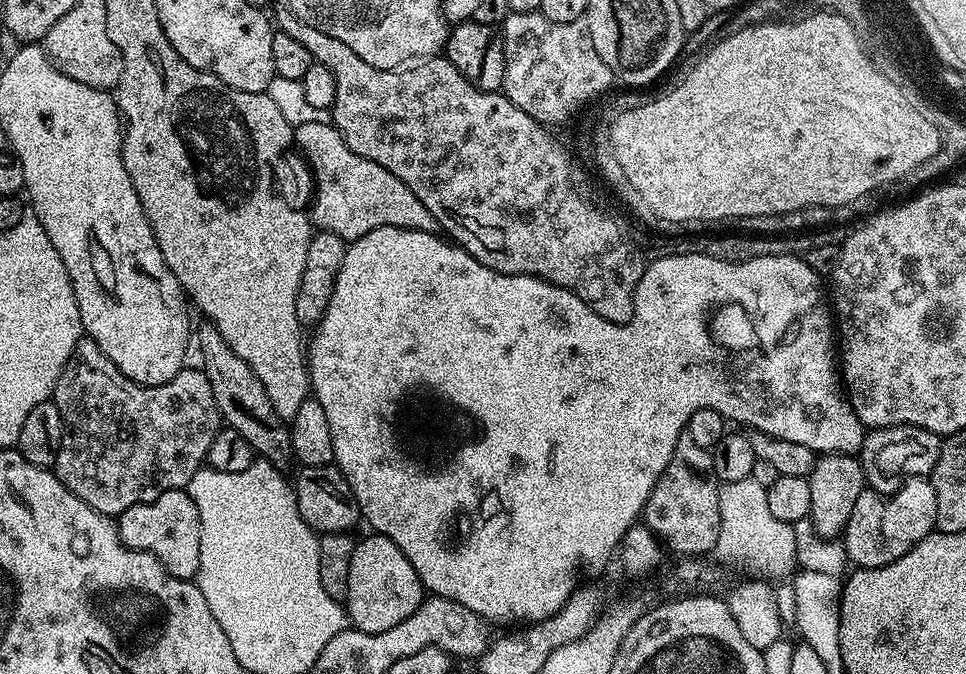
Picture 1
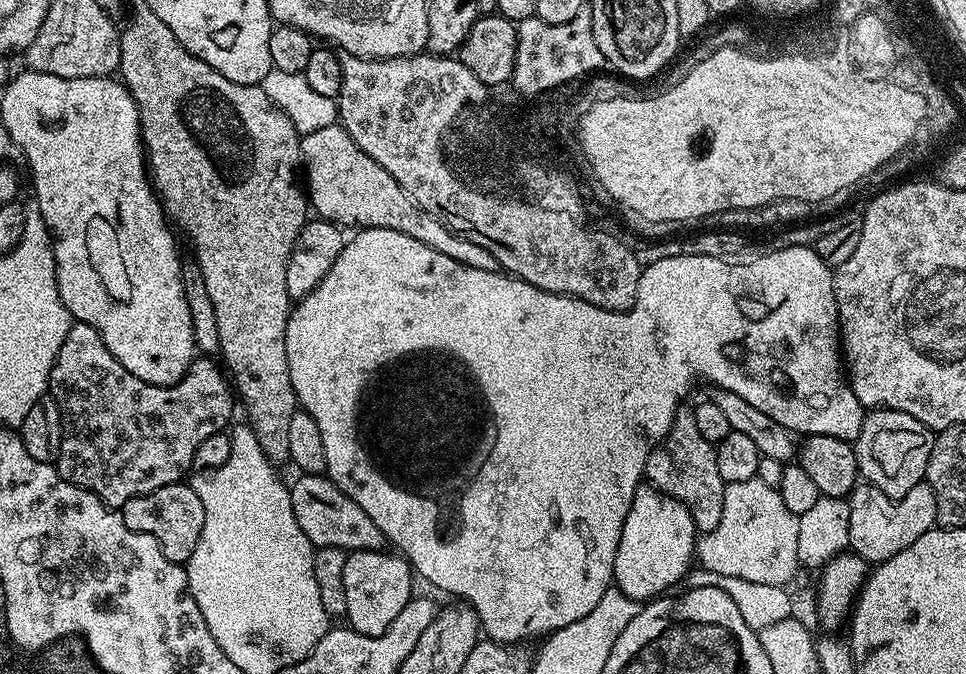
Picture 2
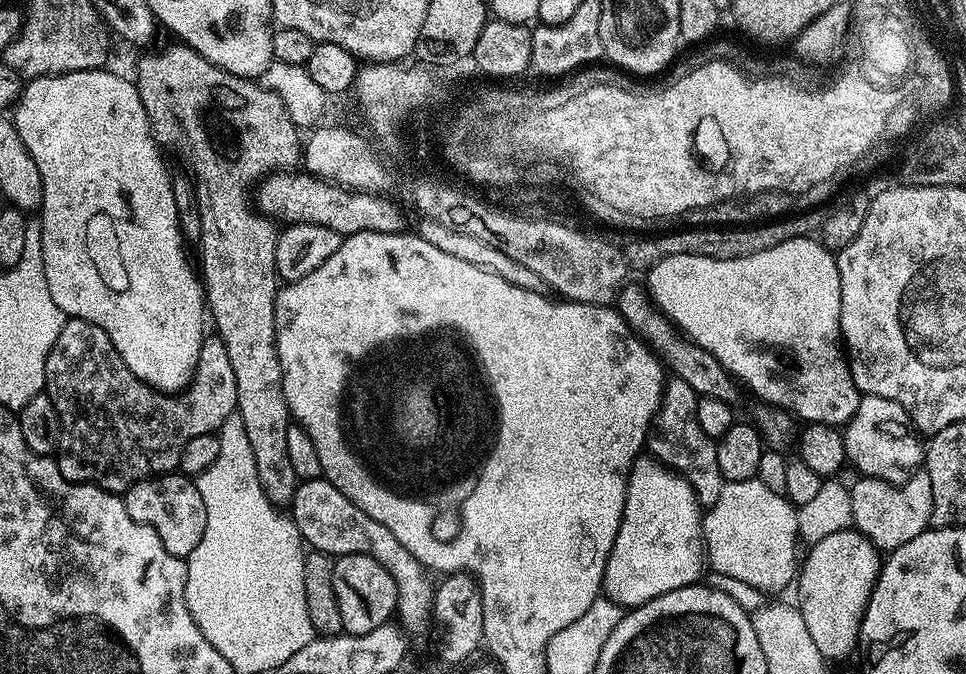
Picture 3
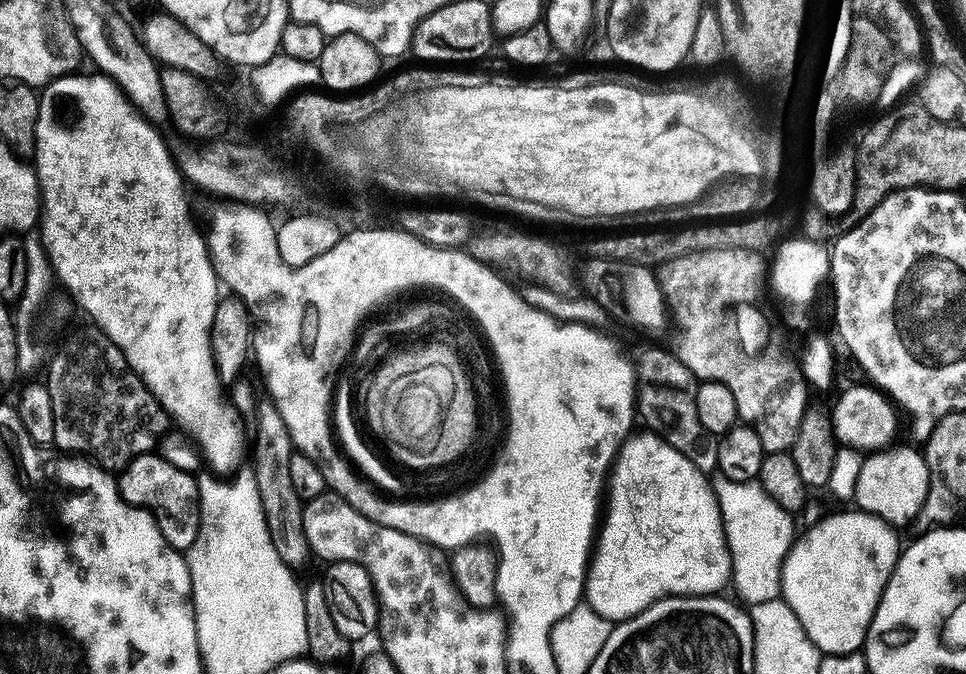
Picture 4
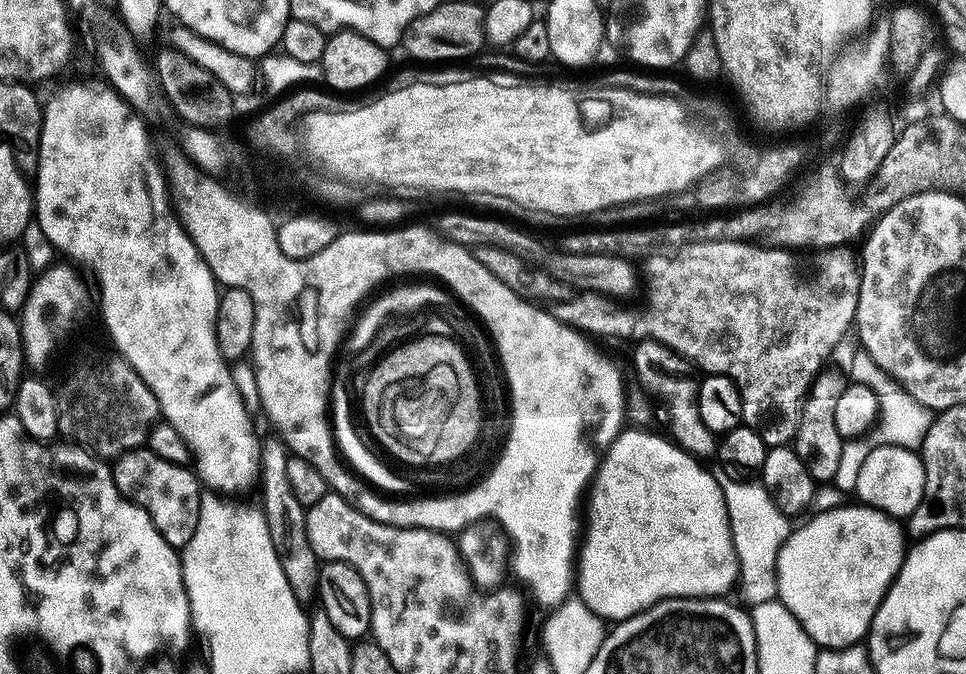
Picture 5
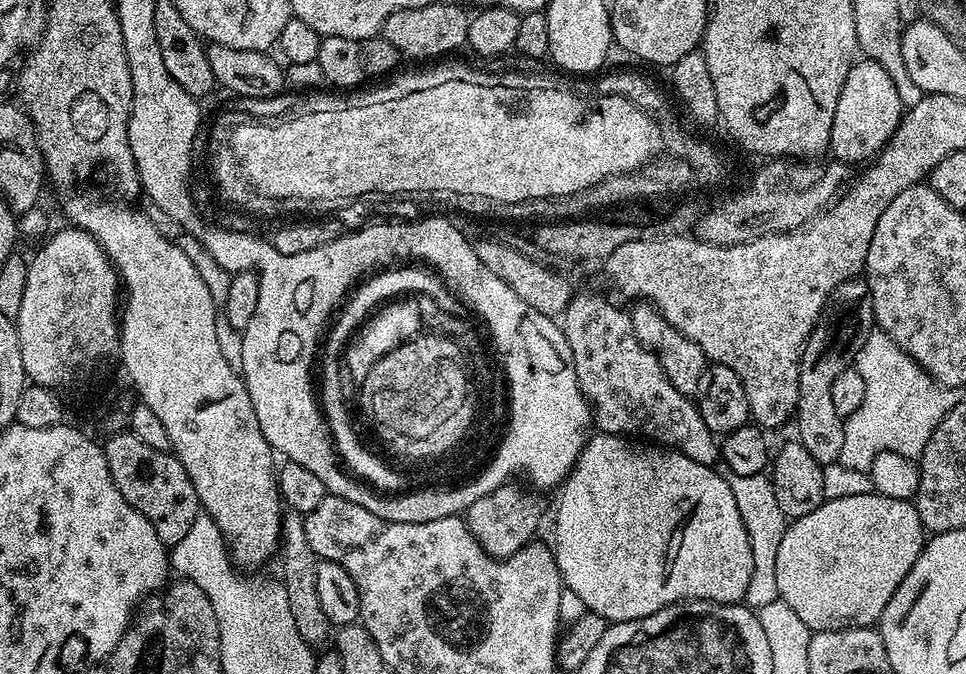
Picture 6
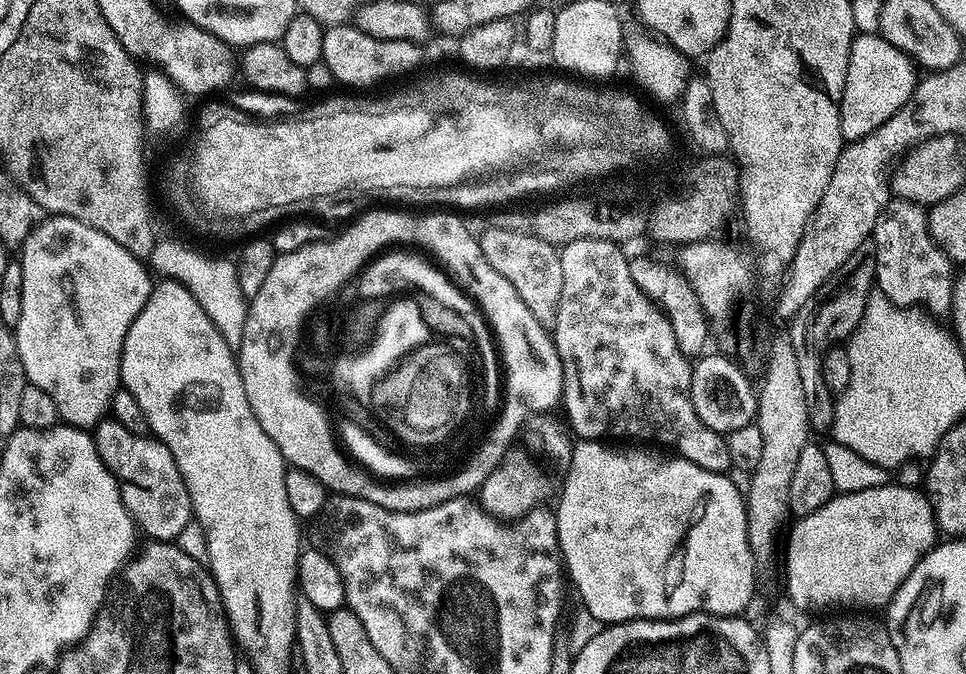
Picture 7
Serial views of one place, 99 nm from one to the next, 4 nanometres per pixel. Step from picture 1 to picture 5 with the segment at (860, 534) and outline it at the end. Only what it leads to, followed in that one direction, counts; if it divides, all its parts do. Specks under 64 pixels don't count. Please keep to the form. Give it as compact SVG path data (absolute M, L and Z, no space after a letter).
M877 444L859 467L854 494L867 507L877 508L893 518L907 518L921 501L924 486L924 463L913 449Z

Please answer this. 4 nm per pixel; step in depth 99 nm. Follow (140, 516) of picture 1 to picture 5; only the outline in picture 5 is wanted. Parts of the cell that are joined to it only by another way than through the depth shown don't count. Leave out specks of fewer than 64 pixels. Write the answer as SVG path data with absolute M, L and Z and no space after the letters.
M146 446L132 448L115 457L111 469L114 482L122 495L150 514L150 522L158 526L158 534L166 538L170 547L183 550L186 542L194 538L194 530L198 530L202 484L195 471L183 464L166 462L166 458L158 458L158 454Z

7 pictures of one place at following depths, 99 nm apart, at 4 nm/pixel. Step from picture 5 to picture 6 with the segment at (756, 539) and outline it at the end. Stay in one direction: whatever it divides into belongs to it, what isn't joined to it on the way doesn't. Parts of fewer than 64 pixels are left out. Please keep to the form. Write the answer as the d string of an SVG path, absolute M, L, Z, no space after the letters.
M723 463L719 465L718 471L726 486L730 486L734 502L738 502L738 514L742 514L742 526L746 526L746 534L750 538L750 554L754 558L754 570L750 574L750 586L746 586L743 603L753 610L759 610L762 606L770 606L770 602L780 599L778 546L782 546L782 538L789 521L782 514L782 510L778 510L778 498L774 498L771 475L764 472L737 474Z

